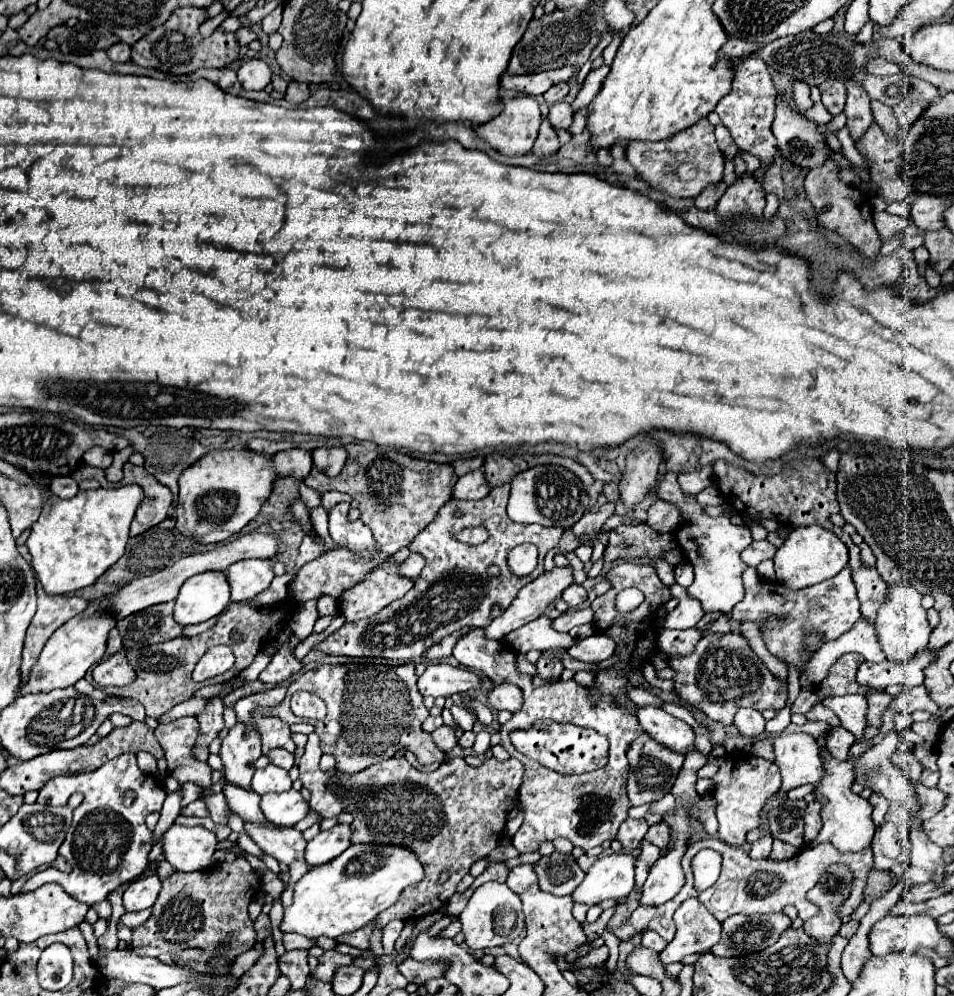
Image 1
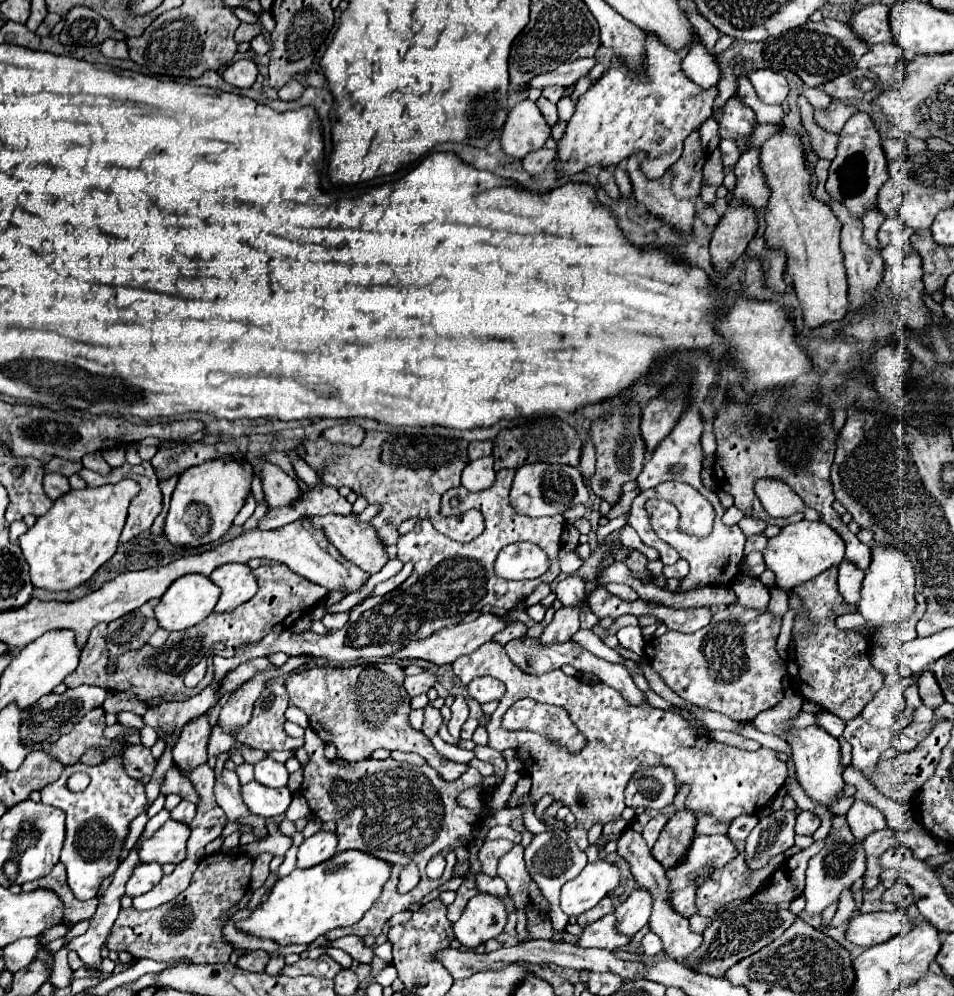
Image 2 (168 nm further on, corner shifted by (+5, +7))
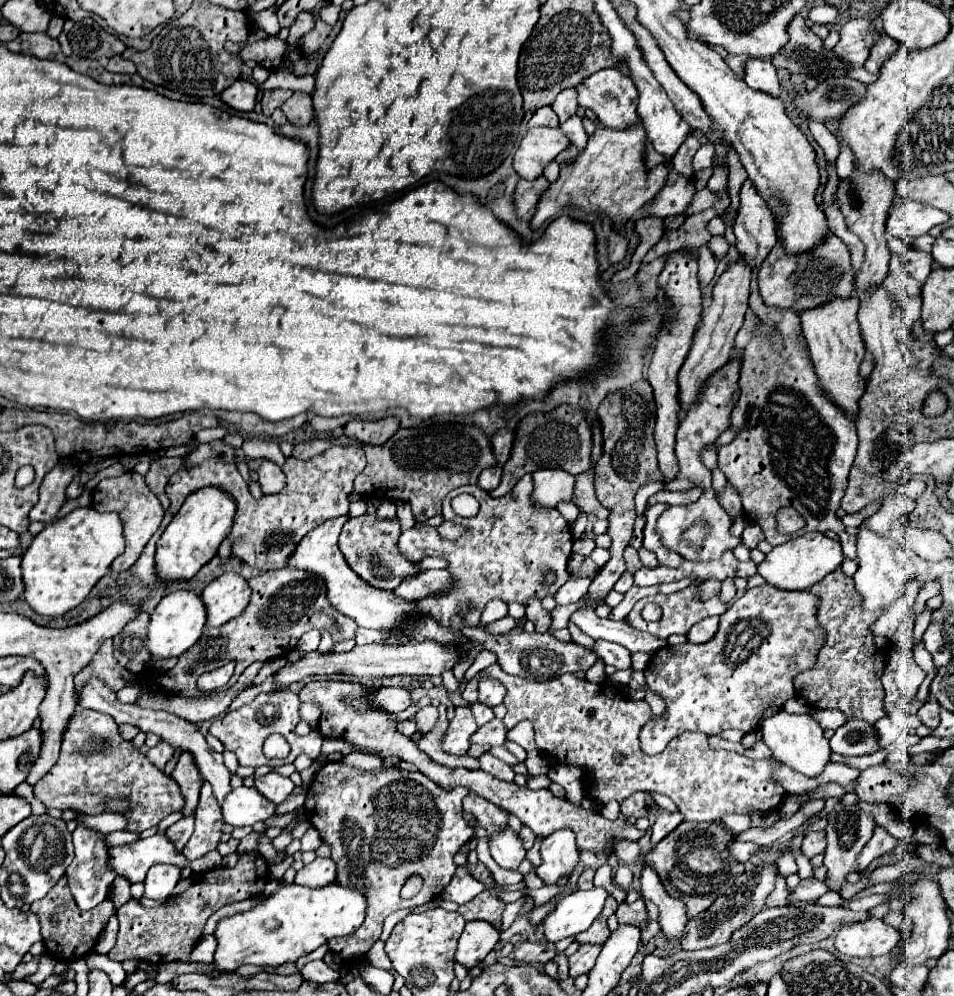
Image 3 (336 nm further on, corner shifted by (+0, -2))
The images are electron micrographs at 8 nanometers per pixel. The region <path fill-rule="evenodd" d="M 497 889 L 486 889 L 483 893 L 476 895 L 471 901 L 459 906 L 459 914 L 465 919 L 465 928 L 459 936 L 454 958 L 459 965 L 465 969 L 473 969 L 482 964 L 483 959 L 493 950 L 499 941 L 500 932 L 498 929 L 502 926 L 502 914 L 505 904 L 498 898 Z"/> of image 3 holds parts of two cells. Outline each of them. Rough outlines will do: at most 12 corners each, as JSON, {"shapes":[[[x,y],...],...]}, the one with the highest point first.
{"shapes":[[[486,889],[459,906],[465,922],[487,921],[497,930],[506,905]],[[487,921],[466,922],[454,953],[468,970],[481,965],[499,935]]]}

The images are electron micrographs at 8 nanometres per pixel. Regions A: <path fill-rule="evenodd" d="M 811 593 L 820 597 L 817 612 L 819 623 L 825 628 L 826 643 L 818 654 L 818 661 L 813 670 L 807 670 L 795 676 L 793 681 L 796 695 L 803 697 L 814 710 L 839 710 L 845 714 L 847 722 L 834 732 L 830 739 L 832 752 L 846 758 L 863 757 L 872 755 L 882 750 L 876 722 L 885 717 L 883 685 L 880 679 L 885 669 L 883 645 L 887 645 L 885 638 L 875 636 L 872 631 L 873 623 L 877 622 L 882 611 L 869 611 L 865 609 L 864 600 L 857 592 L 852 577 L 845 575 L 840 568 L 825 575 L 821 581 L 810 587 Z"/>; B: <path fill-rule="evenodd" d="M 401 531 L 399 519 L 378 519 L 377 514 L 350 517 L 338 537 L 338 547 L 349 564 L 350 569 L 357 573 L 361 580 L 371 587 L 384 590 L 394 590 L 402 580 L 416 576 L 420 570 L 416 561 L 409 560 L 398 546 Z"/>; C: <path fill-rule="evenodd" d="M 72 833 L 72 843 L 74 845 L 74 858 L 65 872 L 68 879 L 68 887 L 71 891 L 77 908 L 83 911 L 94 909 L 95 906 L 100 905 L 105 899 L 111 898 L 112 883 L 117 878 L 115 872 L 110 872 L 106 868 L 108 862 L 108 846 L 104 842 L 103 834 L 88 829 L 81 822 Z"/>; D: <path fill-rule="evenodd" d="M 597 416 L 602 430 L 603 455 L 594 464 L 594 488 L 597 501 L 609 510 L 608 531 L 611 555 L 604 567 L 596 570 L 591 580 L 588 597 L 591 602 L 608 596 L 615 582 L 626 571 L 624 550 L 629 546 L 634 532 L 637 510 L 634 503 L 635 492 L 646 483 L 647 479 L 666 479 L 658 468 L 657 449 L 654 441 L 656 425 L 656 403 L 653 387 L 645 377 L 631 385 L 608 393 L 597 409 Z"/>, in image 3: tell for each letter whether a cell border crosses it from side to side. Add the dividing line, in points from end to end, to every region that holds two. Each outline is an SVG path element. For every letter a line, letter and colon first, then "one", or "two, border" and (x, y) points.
A: two, border (847, 721), (860, 718), (875, 724)
B: one
C: one
D: one

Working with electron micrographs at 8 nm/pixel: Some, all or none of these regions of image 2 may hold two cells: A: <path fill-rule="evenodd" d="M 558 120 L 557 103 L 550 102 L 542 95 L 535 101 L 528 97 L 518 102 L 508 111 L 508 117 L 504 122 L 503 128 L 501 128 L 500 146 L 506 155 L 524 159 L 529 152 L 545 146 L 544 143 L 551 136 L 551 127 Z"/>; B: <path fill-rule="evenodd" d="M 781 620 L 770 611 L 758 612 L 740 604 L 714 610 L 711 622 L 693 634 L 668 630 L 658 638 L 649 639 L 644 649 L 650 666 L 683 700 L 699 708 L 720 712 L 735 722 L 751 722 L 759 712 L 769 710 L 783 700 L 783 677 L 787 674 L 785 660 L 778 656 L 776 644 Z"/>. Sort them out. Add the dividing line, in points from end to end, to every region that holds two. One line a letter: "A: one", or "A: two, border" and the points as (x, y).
A: two, border (535, 101), (541, 116), (550, 127)
B: one

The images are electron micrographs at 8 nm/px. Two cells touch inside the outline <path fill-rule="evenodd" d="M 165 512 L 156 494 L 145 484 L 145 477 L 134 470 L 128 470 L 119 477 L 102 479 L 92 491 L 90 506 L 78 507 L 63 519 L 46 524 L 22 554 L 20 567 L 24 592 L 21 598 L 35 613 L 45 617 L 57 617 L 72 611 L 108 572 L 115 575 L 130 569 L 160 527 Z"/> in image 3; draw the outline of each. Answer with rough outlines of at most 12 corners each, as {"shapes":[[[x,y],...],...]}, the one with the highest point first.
{"shapes":[[[128,470],[99,481],[91,508],[117,513],[128,571],[160,527],[165,510],[145,477]],[[78,507],[21,556],[21,598],[72,611],[124,553],[117,513]]]}

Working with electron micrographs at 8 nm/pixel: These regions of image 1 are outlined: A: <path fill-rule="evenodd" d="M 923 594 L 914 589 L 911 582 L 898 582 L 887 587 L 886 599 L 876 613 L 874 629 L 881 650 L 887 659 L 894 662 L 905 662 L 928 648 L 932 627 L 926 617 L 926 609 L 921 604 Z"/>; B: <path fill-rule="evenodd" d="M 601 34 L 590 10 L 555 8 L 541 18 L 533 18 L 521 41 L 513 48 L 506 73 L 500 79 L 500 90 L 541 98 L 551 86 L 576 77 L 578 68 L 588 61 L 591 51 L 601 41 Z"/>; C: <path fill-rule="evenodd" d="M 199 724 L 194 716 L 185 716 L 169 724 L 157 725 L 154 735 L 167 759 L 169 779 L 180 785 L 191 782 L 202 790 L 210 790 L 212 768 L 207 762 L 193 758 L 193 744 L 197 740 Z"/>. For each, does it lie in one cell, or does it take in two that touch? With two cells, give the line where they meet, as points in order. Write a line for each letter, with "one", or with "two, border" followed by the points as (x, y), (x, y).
A: one
B: two, border (577, 68), (574, 65), (565, 65), (529, 74), (511, 75), (506, 73)
C: one

